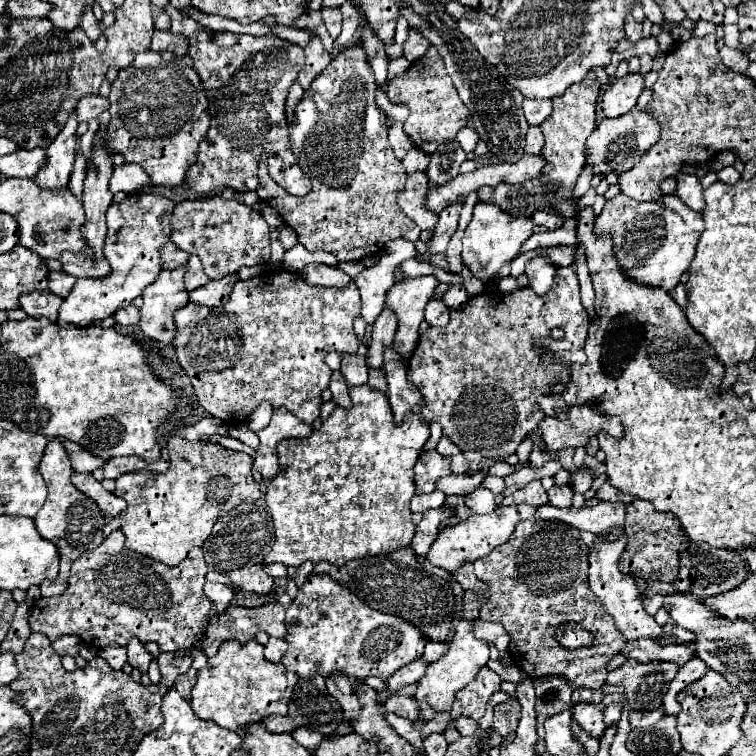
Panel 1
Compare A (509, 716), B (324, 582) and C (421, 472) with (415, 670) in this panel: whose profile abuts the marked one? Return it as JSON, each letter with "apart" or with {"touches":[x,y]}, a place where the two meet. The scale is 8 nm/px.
{"A":"apart","B":{"touches":[402,666]},"C":"apart"}

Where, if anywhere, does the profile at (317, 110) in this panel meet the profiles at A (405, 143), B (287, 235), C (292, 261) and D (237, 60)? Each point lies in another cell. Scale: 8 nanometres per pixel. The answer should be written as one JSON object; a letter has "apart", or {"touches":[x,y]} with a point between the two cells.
{"A":{"touches":[391,146]},"B":{"touches":[292,230]},"C":{"touches":[319,250]},"D":{"touches":[298,166]}}

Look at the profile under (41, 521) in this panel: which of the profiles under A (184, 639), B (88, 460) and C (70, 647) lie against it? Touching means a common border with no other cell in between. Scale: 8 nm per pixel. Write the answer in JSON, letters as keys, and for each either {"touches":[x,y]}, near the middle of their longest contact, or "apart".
{"A":{"touches":[70,569]},"B":{"touches":[68,456]},"C":"apart"}

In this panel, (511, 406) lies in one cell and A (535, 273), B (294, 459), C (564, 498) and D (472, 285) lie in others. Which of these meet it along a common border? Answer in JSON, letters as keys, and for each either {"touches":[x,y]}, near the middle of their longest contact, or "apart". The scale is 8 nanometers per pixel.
{"A":{"touches":[548,289]},"B":{"touches":[423,418]},"C":"apart","D":{"touches":[478,294]}}

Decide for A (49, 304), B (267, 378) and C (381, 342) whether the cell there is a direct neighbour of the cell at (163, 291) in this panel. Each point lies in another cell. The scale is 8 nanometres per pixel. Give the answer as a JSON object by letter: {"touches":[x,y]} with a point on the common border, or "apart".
{"A":"apart","B":{"touches":[174,321]},"C":"apart"}

